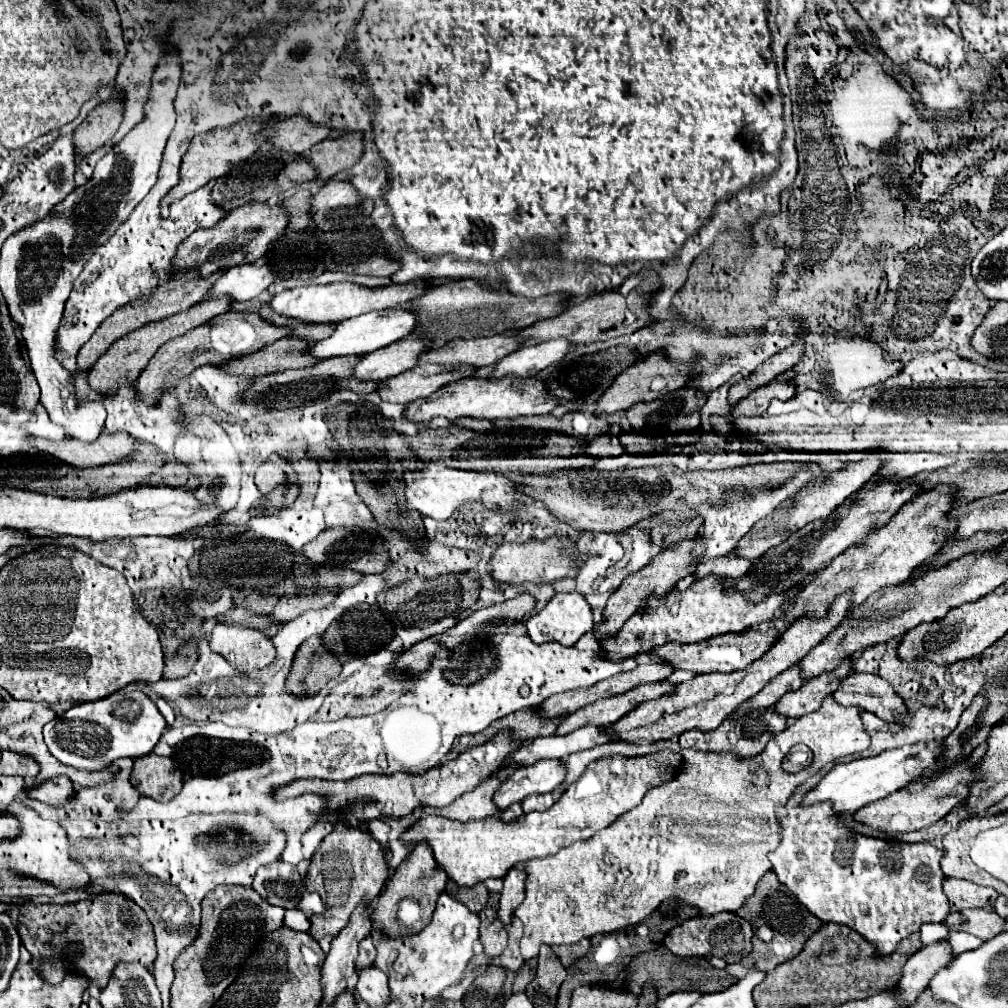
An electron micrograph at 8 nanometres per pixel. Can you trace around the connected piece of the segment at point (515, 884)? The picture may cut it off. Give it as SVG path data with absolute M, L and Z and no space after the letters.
M518 867L508 871L508 875L504 877L504 889L500 895L500 909L498 909L498 919L504 921L504 925L512 921L516 907L524 901L524 879L526 875Z

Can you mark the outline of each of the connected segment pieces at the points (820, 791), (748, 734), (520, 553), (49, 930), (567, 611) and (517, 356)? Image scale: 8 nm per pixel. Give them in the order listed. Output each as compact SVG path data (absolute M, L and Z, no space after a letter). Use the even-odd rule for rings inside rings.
M932 741L928 745L916 743L916 745L898 747L898 749L888 749L876 757L860 757L860 759L854 759L850 763L838 763L818 781L818 785L814 789L810 789L804 795L802 807L810 807L812 803L830 801L836 815L854 813L860 807L876 801L876 799L882 799L884 795L898 791L900 787L904 787L906 783L910 783L912 779L922 775L924 769L934 765L934 761L940 753L942 753L940 743Z
M758 709L752 711L744 717L728 717L724 719L724 723L720 723L720 727L716 727L714 731L686 731L680 735L680 747L682 749L698 749L698 751L720 751L720 753L734 753L736 757L754 757L756 753L764 751L766 743L770 741L770 737L774 737L776 733L786 729L786 717L770 711L770 709Z
M548 539L548 541L528 541L524 545L518 543L502 543L492 555L492 581L506 585L524 585L524 583L554 583L564 577L572 577L576 573L572 565L574 547L568 539Z
M100 893L96 897L64 905L30 901L20 907L18 931L24 947L32 955L32 963L38 963L48 955L58 957L58 961L44 963L38 971L38 975L52 985L60 983L72 971L84 975L88 983L96 983L98 989L104 989L116 963L140 961L150 969L156 961L154 931L144 909L118 893ZM74 943L82 945L82 953L70 953L70 945Z
M556 593L540 613L532 615L526 621L526 627L528 627L528 635L534 643L558 641L566 647L572 647L582 635L592 631L592 627L594 627L592 609L580 593Z
M554 339L546 343L528 343L520 347L520 351L514 351L512 355L506 355L504 359L500 359L500 363L494 363L486 379L500 379L504 375L534 377L544 367L560 361L570 347L572 343L568 343L566 339Z

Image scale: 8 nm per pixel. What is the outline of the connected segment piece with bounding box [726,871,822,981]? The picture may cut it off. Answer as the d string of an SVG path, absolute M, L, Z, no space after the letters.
M768 871L768 873L760 879L760 883L756 885L756 891L744 901L744 905L742 905L740 911L736 911L736 913L738 913L740 917L744 917L746 921L750 921L754 929L758 929L760 925L768 925L768 927L774 931L774 939L772 939L770 943L754 945L752 953L750 953L746 959L742 959L738 965L728 965L728 967L726 967L726 971L734 977L734 981L744 979L744 977L746 977L746 971L750 971L752 967L768 973L768 971L772 971L776 965L780 965L780 963L796 957L796 955L802 951L804 941L806 941L814 931L818 931L820 925L822 925L822 921L820 921L818 917L810 915L810 913L802 907L802 903L800 903L786 887L782 887L782 883L778 881L778 877L776 877L772 871Z

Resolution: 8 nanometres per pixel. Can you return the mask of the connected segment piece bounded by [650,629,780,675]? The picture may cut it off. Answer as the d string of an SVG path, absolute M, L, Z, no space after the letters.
M768 629L764 633L728 633L728 635L716 635L700 643L690 643L690 645L680 645L680 643L668 643L664 647L658 647L656 651L650 651L652 657L658 657L664 663L672 663L672 667L690 671L694 675L706 675L706 673L732 673L738 669L744 669L758 657L762 657L768 647L780 637L776 629Z

